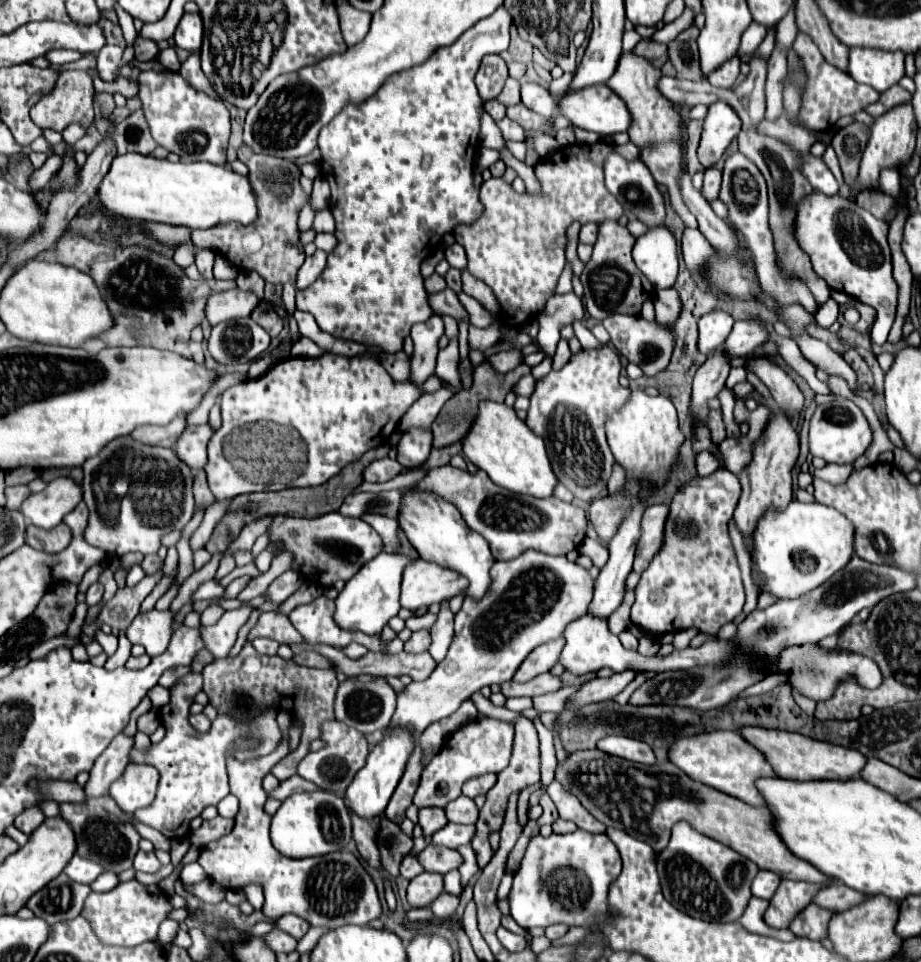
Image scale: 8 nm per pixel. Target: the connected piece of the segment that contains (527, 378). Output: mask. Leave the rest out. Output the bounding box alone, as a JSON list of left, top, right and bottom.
[513,373,535,397]

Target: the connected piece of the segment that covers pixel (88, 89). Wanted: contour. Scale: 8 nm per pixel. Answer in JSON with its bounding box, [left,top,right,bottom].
[30,70,94,132]

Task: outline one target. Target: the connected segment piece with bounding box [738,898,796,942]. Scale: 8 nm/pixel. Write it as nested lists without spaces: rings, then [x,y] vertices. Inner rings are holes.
[[[752,898],[746,912],[742,914],[742,918],[738,920],[746,930],[754,932],[754,934],[760,934],[760,936],[770,936],[770,938],[778,938],[782,942],[790,942],[790,940],[796,940],[796,936],[790,932],[790,930],[774,930],[770,926],[764,924],[762,916],[768,908],[768,900],[760,900],[760,898]]]

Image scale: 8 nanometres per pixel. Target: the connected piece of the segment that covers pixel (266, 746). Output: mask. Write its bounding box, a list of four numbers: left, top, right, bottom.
[130,670,282,838]

